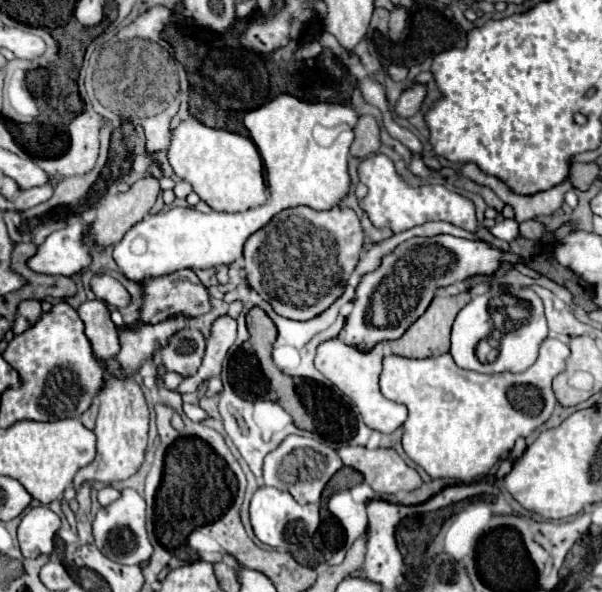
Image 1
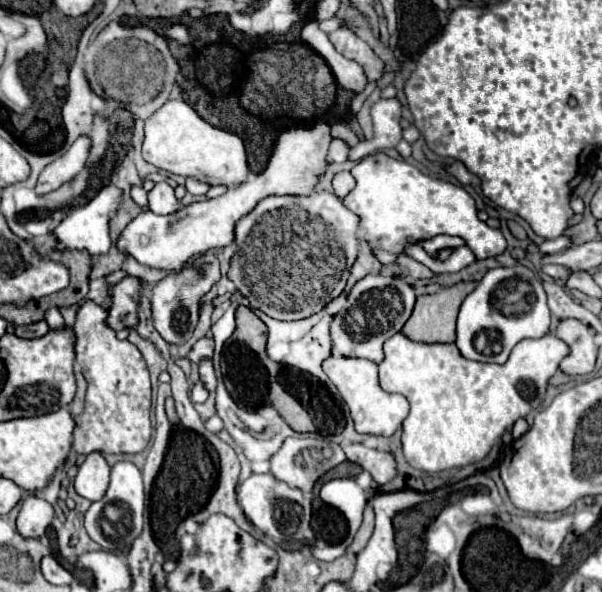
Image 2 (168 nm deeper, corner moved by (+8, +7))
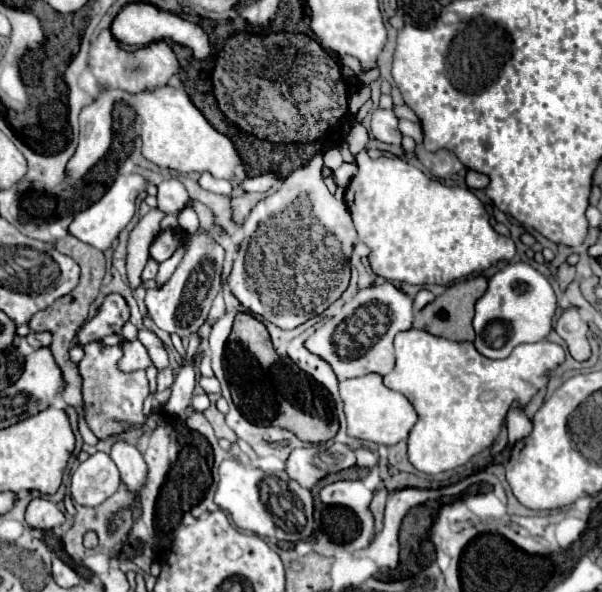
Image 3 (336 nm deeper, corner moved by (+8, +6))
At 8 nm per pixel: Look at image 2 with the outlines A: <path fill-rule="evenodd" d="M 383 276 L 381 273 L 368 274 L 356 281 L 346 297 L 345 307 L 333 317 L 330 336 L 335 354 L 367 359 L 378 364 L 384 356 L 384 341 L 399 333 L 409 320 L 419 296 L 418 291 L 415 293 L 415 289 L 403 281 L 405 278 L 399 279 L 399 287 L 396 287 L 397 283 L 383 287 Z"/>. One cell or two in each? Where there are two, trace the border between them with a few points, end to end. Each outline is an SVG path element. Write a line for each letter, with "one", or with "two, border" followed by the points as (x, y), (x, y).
A: one

